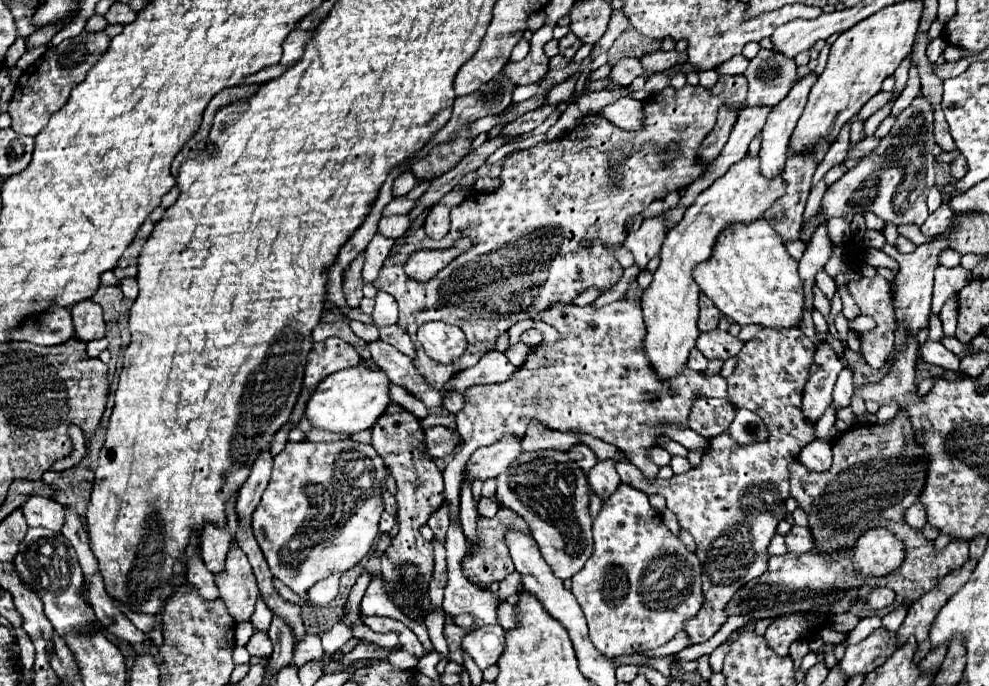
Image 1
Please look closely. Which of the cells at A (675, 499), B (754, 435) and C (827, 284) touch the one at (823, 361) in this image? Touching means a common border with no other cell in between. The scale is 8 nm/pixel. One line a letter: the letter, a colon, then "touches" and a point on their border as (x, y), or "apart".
A: touches (803, 389)
B: apart
C: apart

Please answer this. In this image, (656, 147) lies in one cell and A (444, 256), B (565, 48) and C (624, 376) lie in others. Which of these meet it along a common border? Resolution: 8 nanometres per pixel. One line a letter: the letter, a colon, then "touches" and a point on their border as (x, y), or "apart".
A: touches (436, 249)
B: apart
C: touches (551, 305)

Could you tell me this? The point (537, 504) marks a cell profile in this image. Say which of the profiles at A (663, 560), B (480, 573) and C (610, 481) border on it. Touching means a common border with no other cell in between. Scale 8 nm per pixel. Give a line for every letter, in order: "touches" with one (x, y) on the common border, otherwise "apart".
A: touches (592, 550)
B: touches (518, 515)
C: touches (586, 479)

